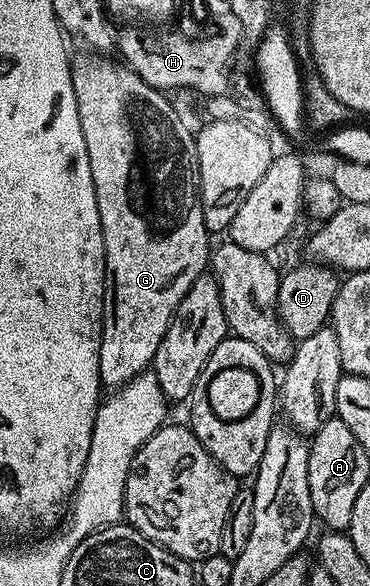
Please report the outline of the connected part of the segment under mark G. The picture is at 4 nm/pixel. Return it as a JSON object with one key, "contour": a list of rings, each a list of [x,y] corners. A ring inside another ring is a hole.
{"contour":[[[93,52],[84,53],[72,57],[71,77],[81,130],[93,134],[87,141],[87,149],[93,158],[97,214],[101,218],[107,259],[99,382],[104,389],[114,390],[152,367],[157,346],[167,337],[181,298],[185,298],[189,286],[208,267],[209,233],[199,199],[193,128],[191,132],[160,89],[149,86],[126,64],[114,64],[110,57]]]}

